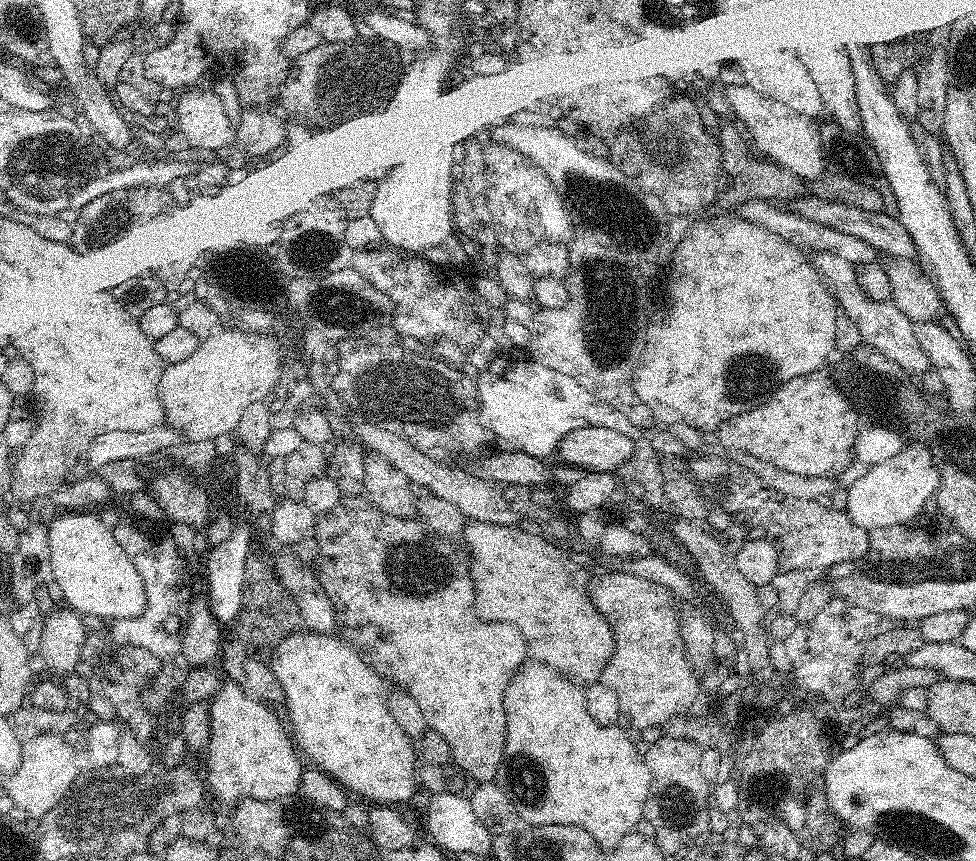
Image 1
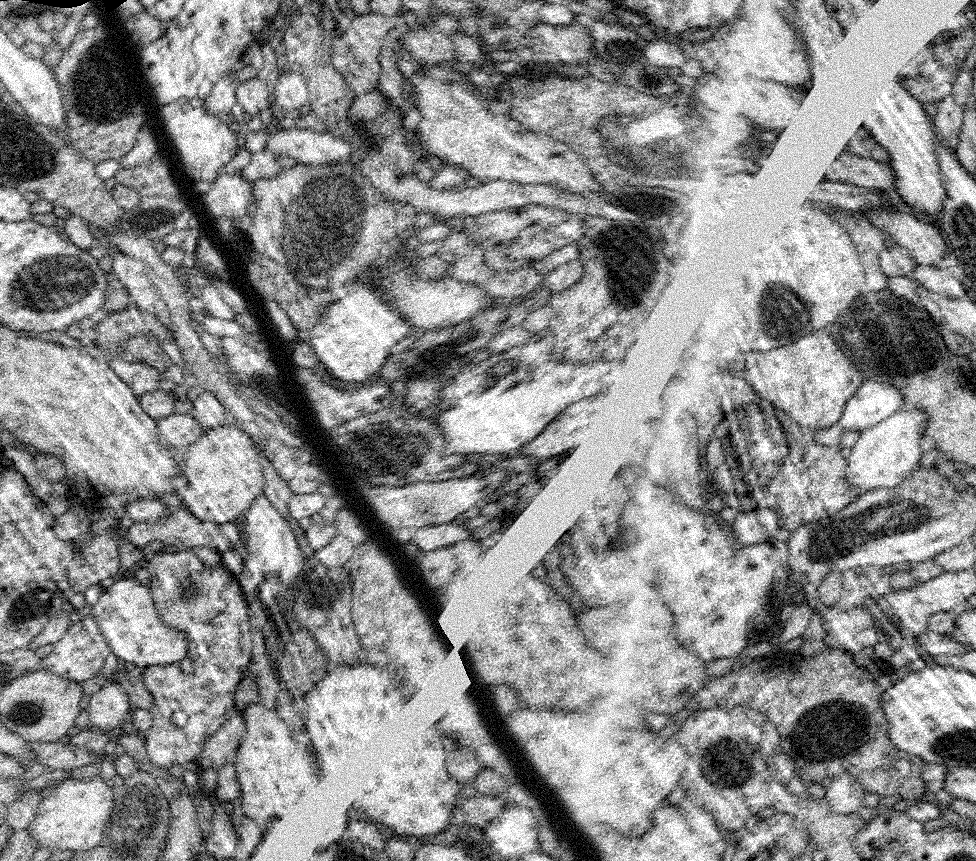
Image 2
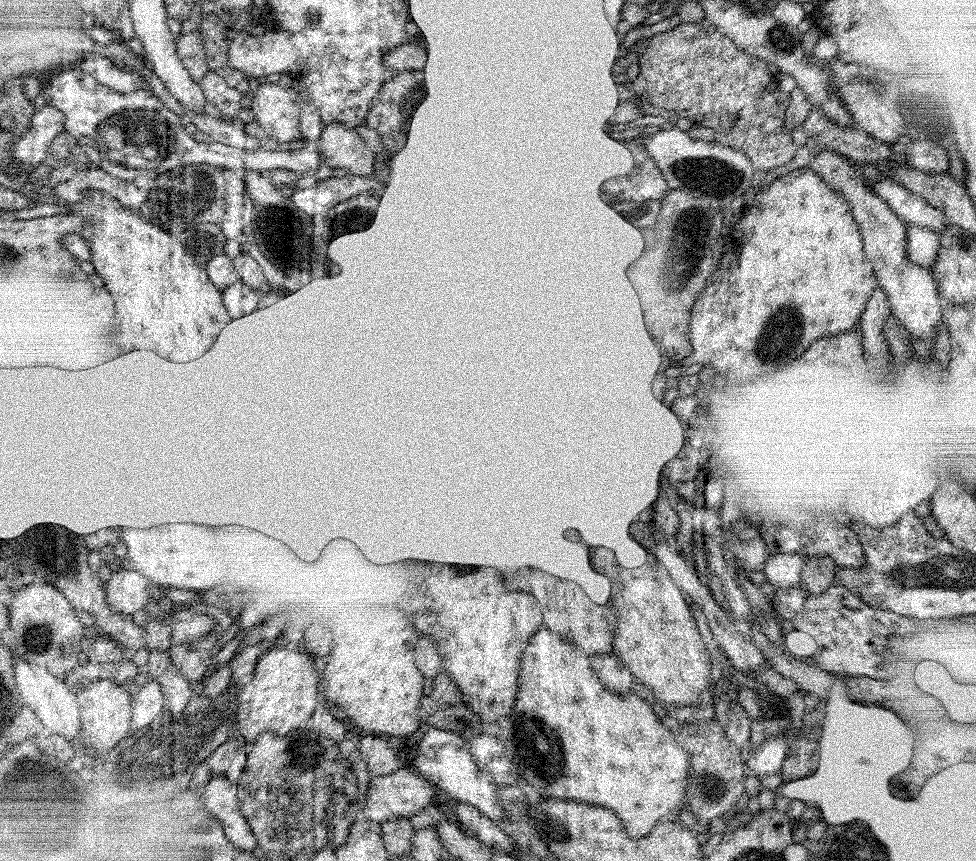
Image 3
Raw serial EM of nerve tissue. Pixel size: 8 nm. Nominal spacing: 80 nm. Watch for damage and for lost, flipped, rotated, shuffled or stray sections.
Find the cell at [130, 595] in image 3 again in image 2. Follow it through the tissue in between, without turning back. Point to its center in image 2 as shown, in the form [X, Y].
[110, 704]

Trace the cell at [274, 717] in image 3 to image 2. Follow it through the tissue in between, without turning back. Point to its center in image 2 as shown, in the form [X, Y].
[278, 778]

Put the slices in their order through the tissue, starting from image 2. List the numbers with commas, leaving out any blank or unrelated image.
2, 1, 3

